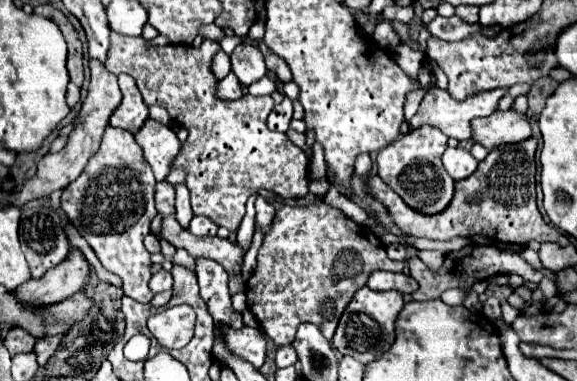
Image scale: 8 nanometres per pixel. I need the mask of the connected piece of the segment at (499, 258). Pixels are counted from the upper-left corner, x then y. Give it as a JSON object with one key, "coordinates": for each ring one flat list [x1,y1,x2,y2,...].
{"coordinates":[[467,245,461,251,453,251,445,255,445,261,439,271,431,271,417,255,409,257,409,273,411,277,419,283,419,291,413,293,413,301,429,301,429,299,439,299,439,295,447,289,459,287,469,291,471,286,477,281,501,275,501,273,515,273,523,277,527,283,539,283,543,279,543,273,539,269,533,269,519,253,507,253,505,249,493,247,493,245]]}

